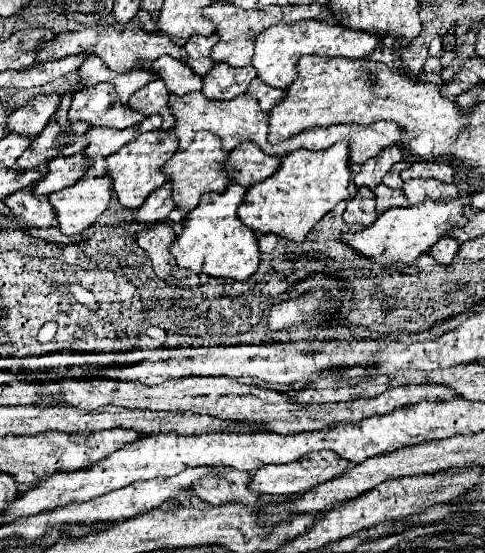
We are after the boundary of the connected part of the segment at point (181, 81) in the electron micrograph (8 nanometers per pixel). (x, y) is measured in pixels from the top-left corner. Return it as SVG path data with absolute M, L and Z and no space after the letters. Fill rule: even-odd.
M161 56L153 62L141 62L141 68L157 72L165 80L167 90L177 96L185 96L193 90L203 88L201 76L197 76L187 64L181 64L179 60L173 60L169 56Z

